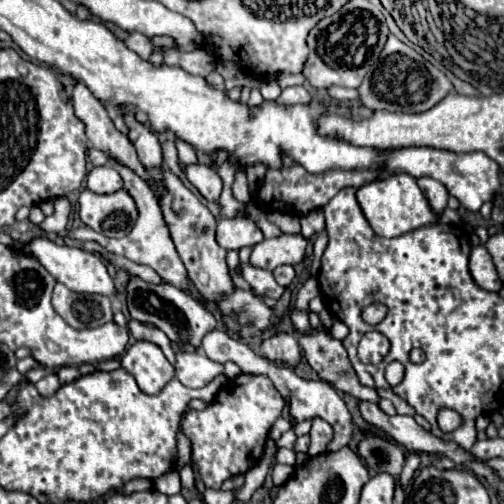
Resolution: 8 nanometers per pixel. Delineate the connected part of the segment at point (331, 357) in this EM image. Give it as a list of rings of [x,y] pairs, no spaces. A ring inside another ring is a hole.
[[[310,312],[310,326],[312,326],[312,334],[310,334],[310,336],[302,336],[302,338],[298,340],[298,344],[300,344],[300,348],[304,350],[304,356],[306,356],[306,360],[310,362],[310,366],[320,374],[320,378],[322,378],[324,382],[332,384],[336,390],[342,390],[342,392],[346,392],[346,394],[356,396],[358,400],[368,400],[368,402],[378,404],[380,398],[378,398],[376,390],[374,390],[374,388],[366,388],[366,386],[362,386],[362,384],[358,382],[358,376],[356,376],[356,372],[352,372],[352,364],[350,364],[350,360],[348,360],[348,354],[346,354],[342,342],[336,340],[336,338],[332,338],[332,336],[324,330],[324,326],[320,324],[318,314],[312,314],[312,312]]]

